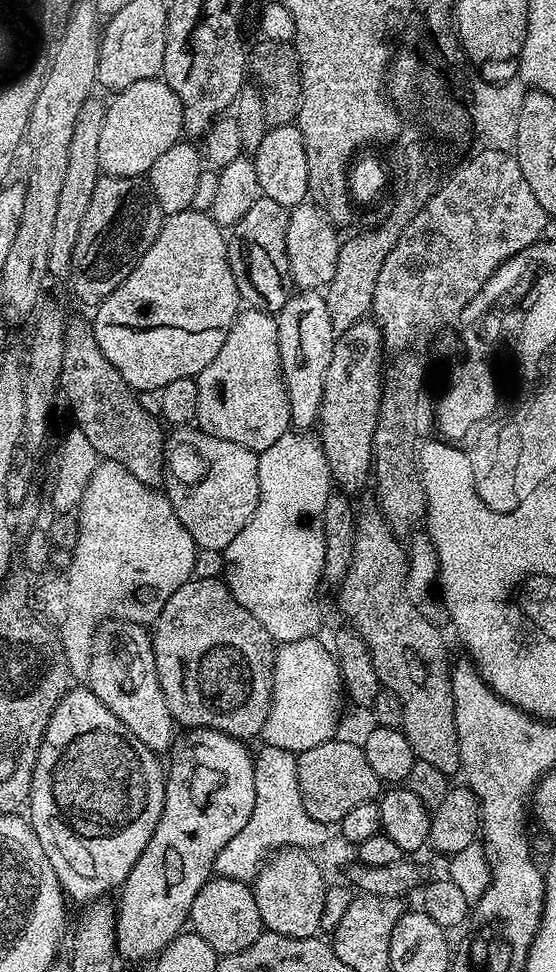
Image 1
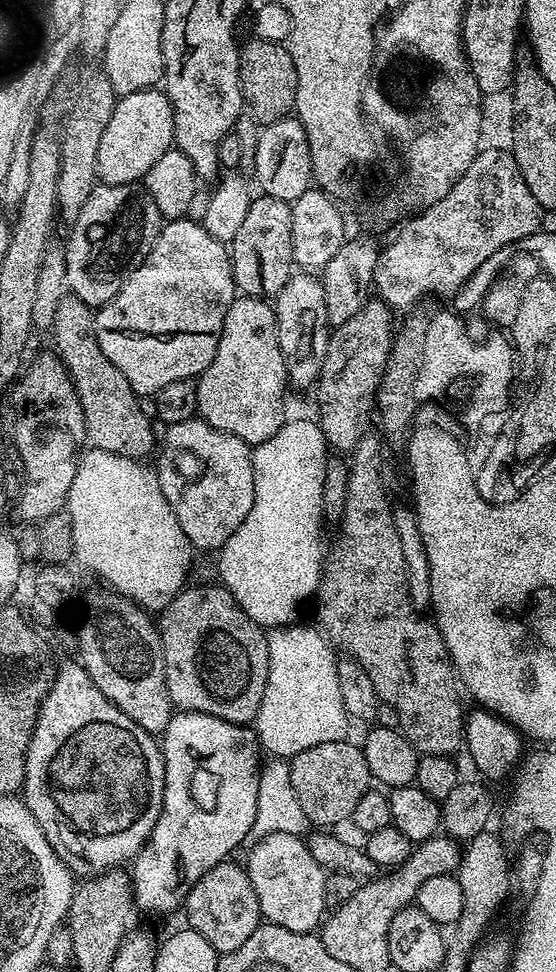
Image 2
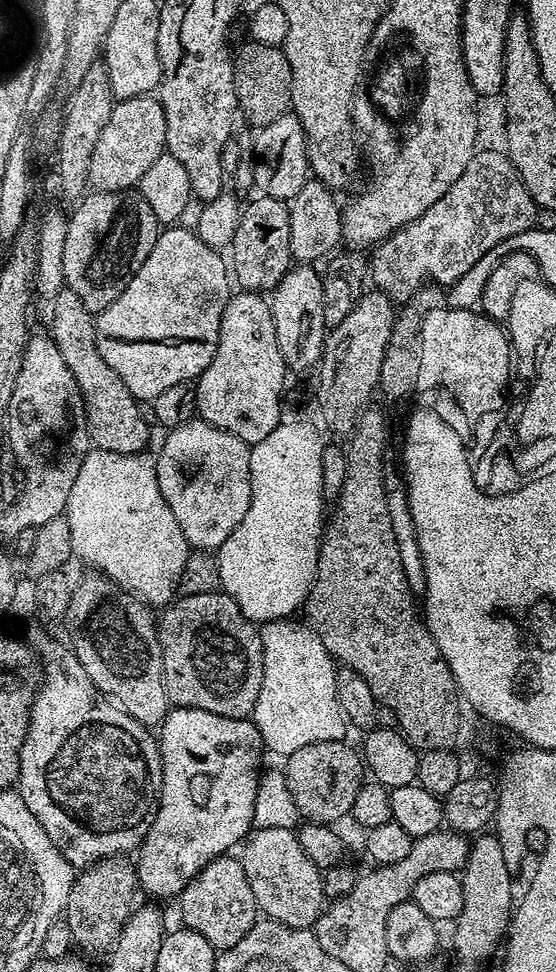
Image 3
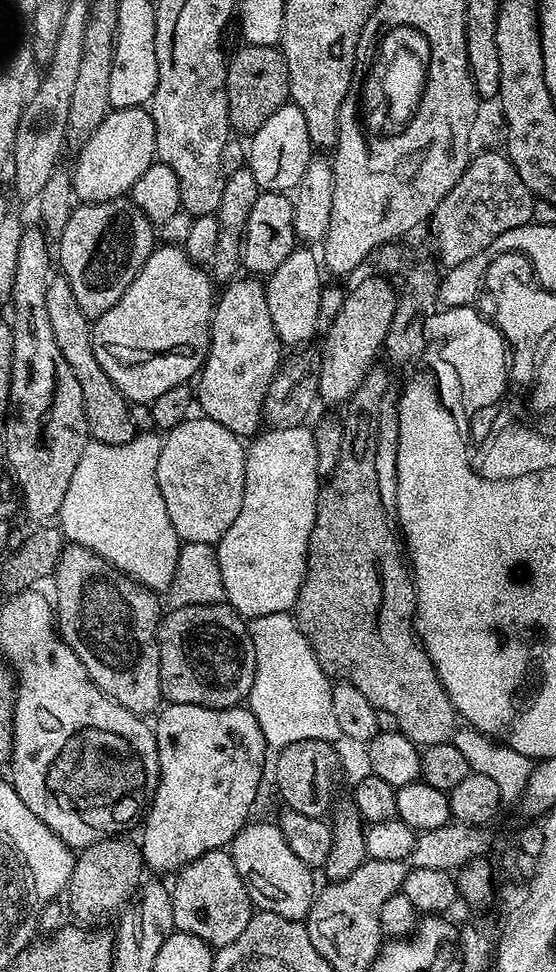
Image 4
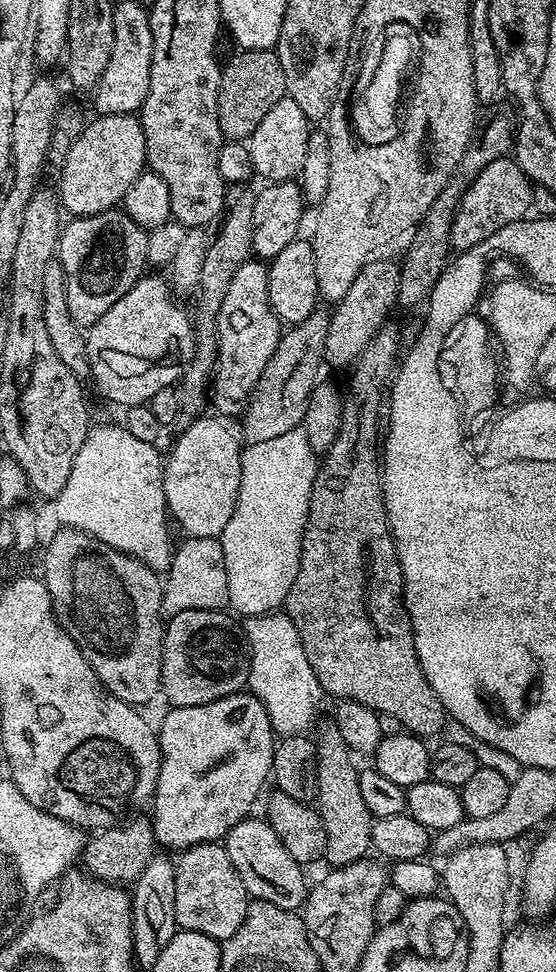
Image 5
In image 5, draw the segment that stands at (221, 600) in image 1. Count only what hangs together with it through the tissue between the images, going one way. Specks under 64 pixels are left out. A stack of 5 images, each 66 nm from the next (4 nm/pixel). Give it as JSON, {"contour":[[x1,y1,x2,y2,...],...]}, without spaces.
{"contour":[[188,609,174,614,164,629,164,649,162,650,162,670,160,686,163,699,169,700,172,708,189,708,226,698,241,691,248,683,248,653,242,639,242,628,231,620,227,611,214,609]]}

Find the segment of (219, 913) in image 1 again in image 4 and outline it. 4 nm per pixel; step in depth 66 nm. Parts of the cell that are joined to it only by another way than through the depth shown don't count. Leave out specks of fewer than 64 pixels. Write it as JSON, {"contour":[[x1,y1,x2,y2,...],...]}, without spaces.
{"contour":[[217,850,202,854,202,858,179,869,175,873,174,879,176,879,176,885,173,883,170,891,172,893,172,909,174,910,172,926,175,931,194,934,205,940,213,949,218,949,234,942,234,938,238,938,238,934,242,934,242,930,246,930,246,922,250,922,254,905,242,878,238,878,238,870,232,861,231,851]]}

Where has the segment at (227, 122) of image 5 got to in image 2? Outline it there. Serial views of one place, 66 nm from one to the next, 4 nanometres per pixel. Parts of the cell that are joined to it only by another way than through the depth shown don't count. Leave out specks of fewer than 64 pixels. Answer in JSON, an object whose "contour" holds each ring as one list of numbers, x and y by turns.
{"contour":[[259,38,251,39,239,45,240,88,244,91,244,102,251,115,261,125,273,124,291,117,296,106,298,74,294,70,294,58,290,58,288,49,283,43]]}

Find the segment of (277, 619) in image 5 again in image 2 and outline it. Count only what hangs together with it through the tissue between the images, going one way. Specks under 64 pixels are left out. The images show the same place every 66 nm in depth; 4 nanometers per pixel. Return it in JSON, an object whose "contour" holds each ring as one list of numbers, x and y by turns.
{"contour":[[300,623,267,633,270,662,254,731,261,749,272,758,291,758,310,750,310,746,338,742,349,735,350,717,342,706,338,686,337,653,332,653,333,645,319,627,307,628]]}

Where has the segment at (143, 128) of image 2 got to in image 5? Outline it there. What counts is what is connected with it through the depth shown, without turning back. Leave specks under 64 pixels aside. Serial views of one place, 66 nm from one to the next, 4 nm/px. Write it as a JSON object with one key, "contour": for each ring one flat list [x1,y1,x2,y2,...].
{"contour":[[97,115,95,119,83,125,80,136,70,146,66,164,58,172,60,207,72,218,115,209,123,201,126,190,130,190,130,182,146,168,146,134,142,134,135,115]]}

